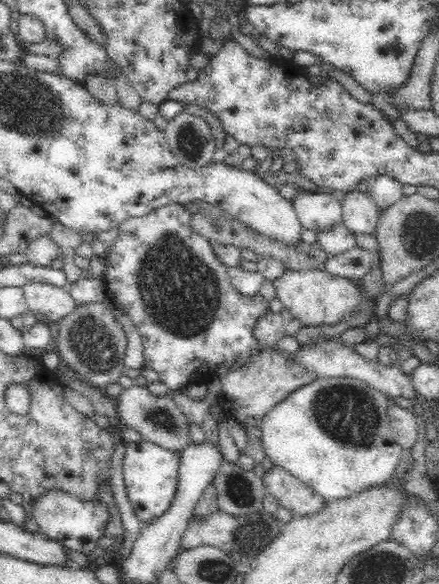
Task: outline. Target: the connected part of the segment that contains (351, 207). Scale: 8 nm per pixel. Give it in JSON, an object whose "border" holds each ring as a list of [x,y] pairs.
{"border":[[[353,190],[340,200],[341,224],[351,235],[377,234],[381,211],[371,197]]]}

